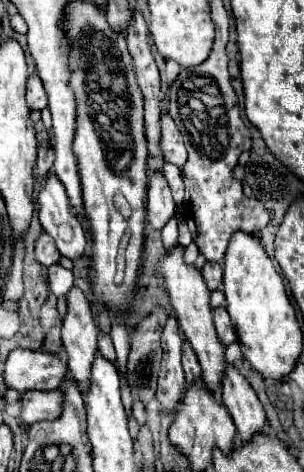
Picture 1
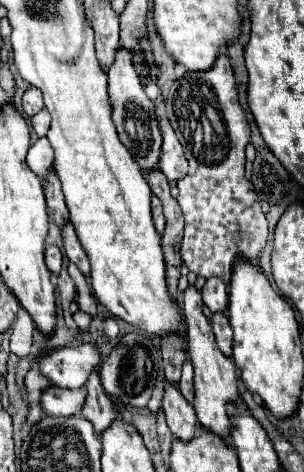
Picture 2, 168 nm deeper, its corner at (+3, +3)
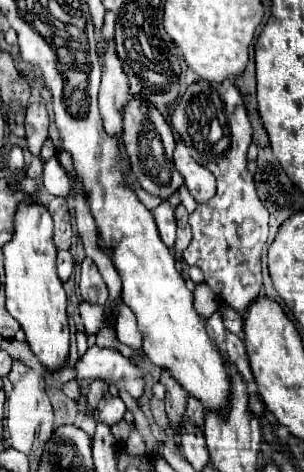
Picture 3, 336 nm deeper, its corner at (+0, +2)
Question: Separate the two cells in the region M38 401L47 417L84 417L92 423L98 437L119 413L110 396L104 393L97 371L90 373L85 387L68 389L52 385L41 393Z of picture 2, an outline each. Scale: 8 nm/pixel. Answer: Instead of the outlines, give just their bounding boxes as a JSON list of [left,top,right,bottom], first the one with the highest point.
[[79,371,119,437],[38,386,86,417]]

